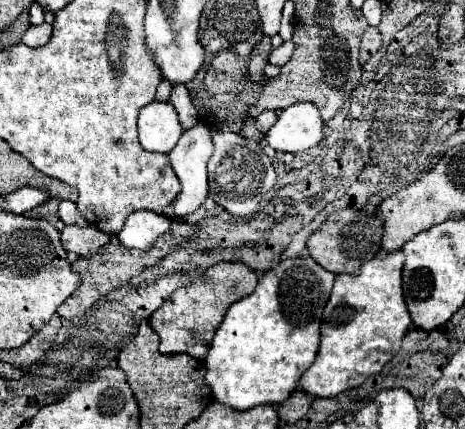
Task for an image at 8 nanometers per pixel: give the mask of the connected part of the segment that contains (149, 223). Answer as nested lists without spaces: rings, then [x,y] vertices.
[[[135,211],[125,219],[123,229],[115,237],[123,247],[149,249],[169,229],[171,229],[169,217],[157,215],[153,211]]]

